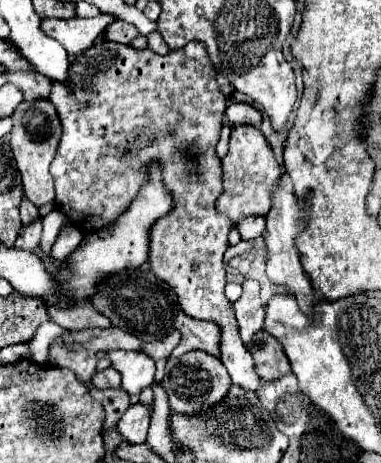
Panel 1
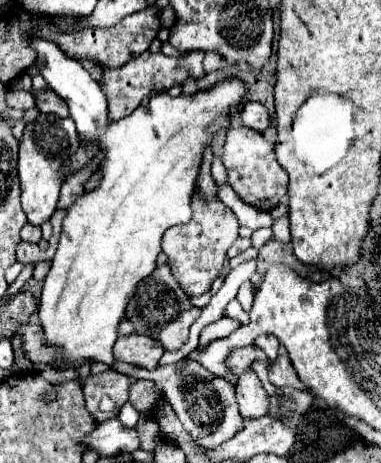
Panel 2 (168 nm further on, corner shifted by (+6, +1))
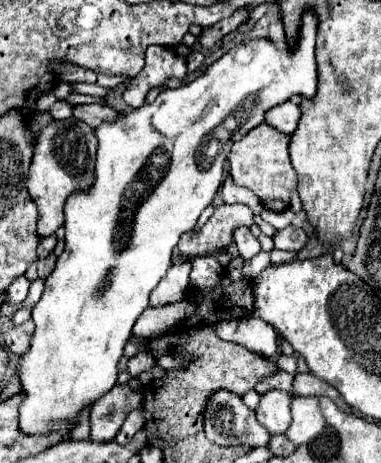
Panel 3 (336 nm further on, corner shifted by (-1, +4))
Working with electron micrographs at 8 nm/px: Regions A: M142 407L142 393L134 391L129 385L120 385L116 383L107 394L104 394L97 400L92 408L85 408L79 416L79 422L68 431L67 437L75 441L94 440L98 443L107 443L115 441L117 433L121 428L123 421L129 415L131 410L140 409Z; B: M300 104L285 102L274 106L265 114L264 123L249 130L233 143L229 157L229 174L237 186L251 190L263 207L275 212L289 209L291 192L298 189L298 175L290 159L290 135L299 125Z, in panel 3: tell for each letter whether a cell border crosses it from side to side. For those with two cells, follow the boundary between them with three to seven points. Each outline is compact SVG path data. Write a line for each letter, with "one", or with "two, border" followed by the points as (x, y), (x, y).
A: two, border (92, 408), (89, 411), (90, 438)
B: two, border (264, 123), (266, 122), (289, 135)

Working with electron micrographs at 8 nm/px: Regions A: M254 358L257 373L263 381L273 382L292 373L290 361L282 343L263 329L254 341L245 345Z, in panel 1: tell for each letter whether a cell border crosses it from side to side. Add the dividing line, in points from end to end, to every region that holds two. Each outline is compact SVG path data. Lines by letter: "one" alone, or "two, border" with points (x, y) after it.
A: one

